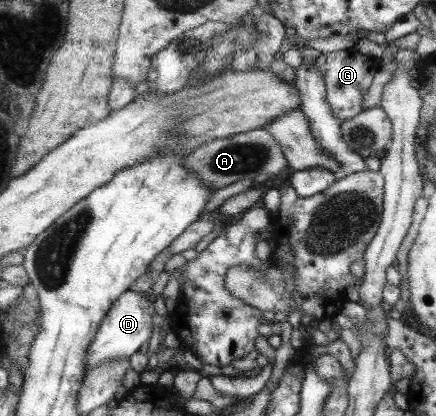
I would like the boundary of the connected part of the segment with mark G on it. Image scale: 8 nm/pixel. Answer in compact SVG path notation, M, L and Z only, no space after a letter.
M357 48L353 50L341 50L338 52L326 52L315 60L316 67L324 76L326 86L326 99L333 116L341 123L353 119L364 111L363 96L374 79L375 74L381 68L383 59L370 58L361 55Z

